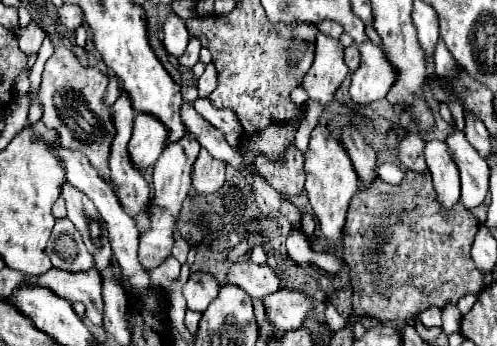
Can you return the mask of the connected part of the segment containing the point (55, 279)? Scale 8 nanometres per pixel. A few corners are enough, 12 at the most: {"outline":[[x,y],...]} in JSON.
{"outline":[[58,268],[18,286],[42,286],[68,302],[86,304],[86,318],[103,325],[102,280]]}

